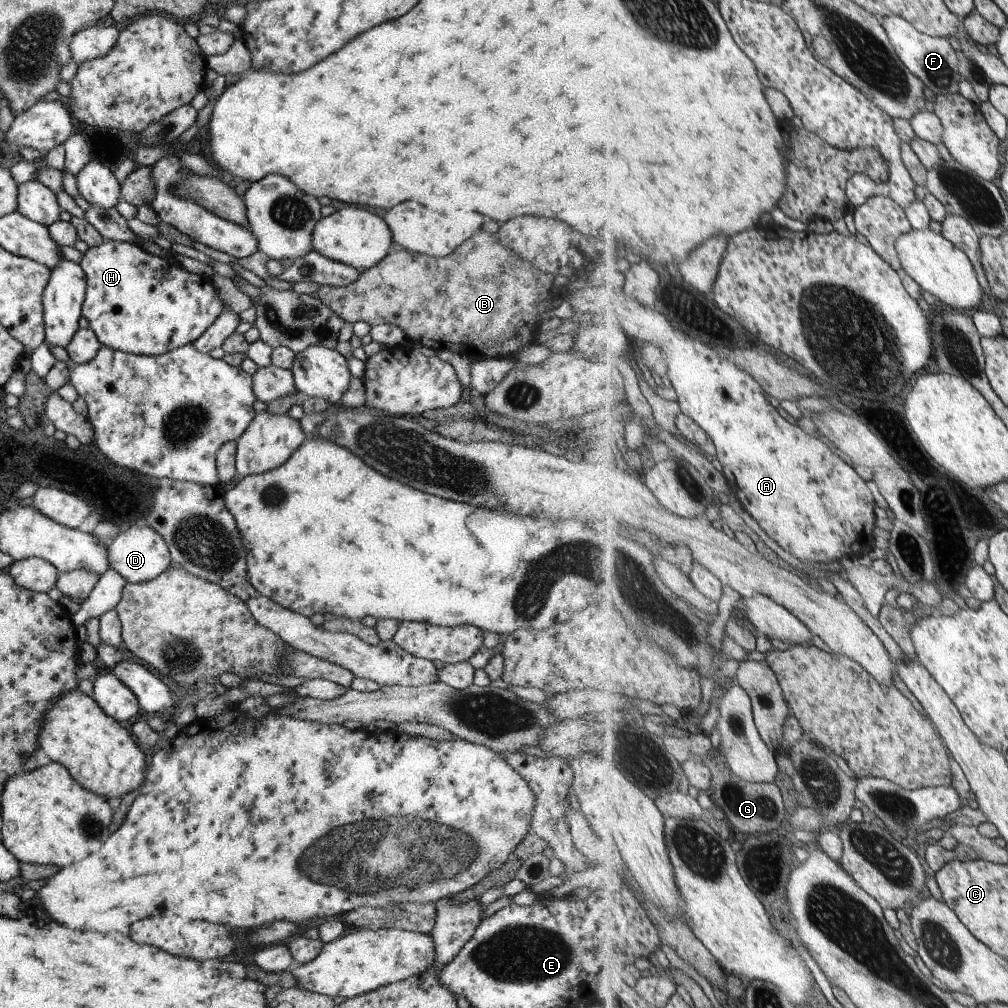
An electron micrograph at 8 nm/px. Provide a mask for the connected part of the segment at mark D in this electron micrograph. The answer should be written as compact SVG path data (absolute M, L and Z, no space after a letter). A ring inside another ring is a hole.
M131 524L127 529L113 537L111 544L106 546L108 568L115 571L126 583L140 583L155 578L163 569L169 567L170 554L163 537L151 527Z

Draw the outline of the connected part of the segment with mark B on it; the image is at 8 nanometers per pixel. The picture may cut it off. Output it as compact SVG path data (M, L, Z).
M479 230L479 238L477 234L473 234L469 240L465 240L461 246L455 248L455 250L447 257L430 257L429 255L422 255L421 253L412 253L405 249L393 247L389 253L387 253L377 264L369 267L359 274L358 279L346 287L332 287L329 285L319 285L316 290L317 298L325 305L328 306L339 318L342 318L344 322L357 322L359 320L367 322L373 326L376 324L395 324L407 337L411 343L416 343L422 347L429 347L434 353L438 353L442 349L449 349L451 351L457 351L462 355L467 354L474 355L477 360L488 358L517 358L518 352L525 347L533 344L537 333L539 332L539 325L543 320L537 321L537 314L541 314L542 311L549 310L550 304L547 296L552 294L552 279L553 276L547 273L541 273L538 268L530 265L524 260L518 259L513 252L505 248L493 234L487 234L483 230Z

